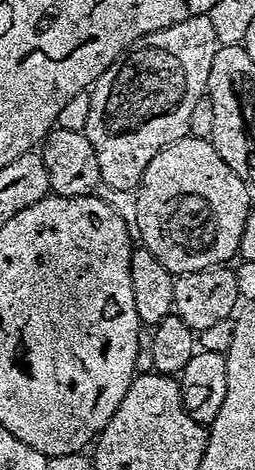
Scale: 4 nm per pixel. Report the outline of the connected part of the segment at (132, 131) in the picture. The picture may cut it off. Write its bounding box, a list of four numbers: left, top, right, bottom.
[84,16,215,194]

